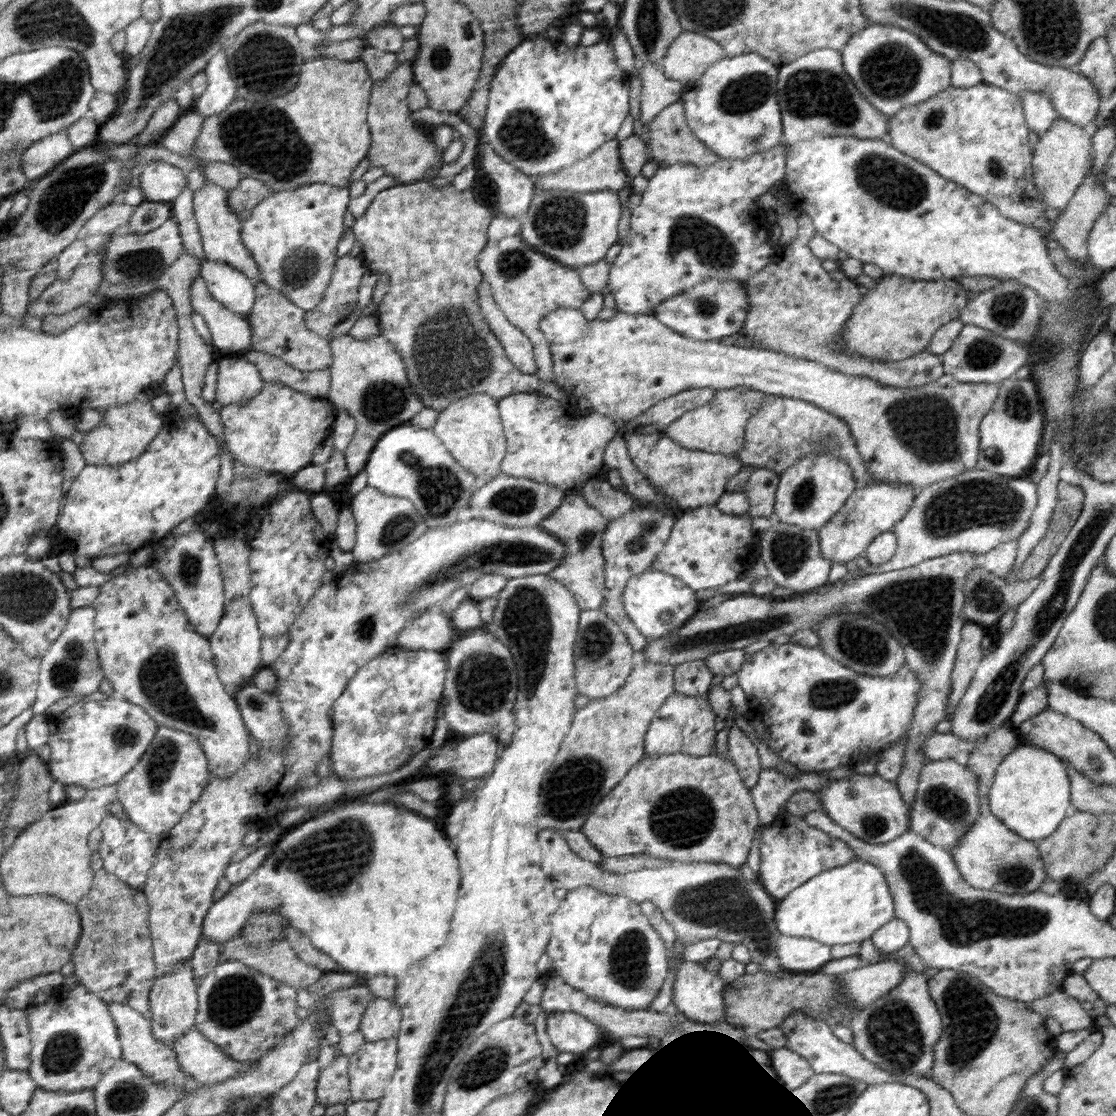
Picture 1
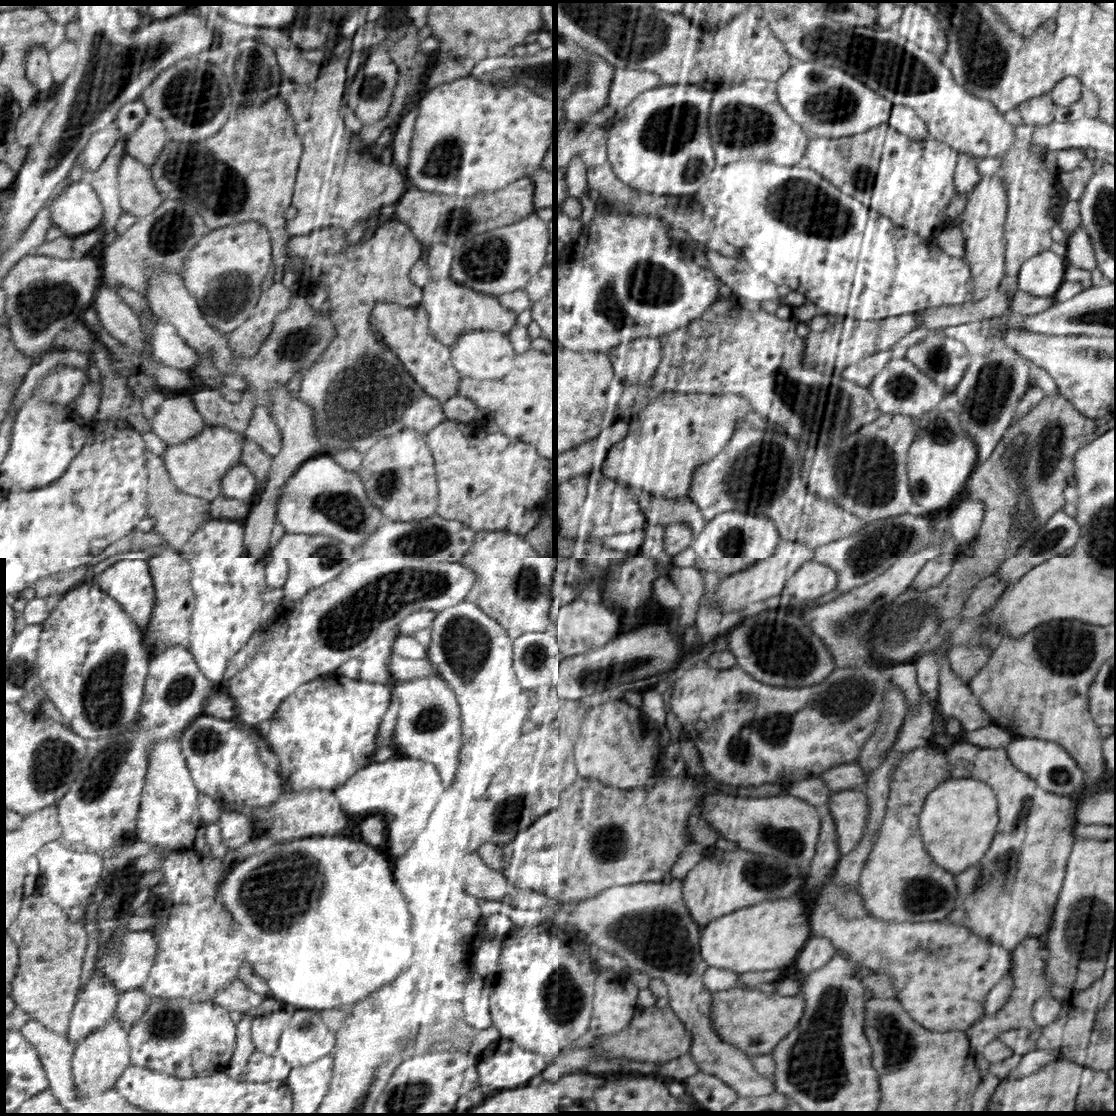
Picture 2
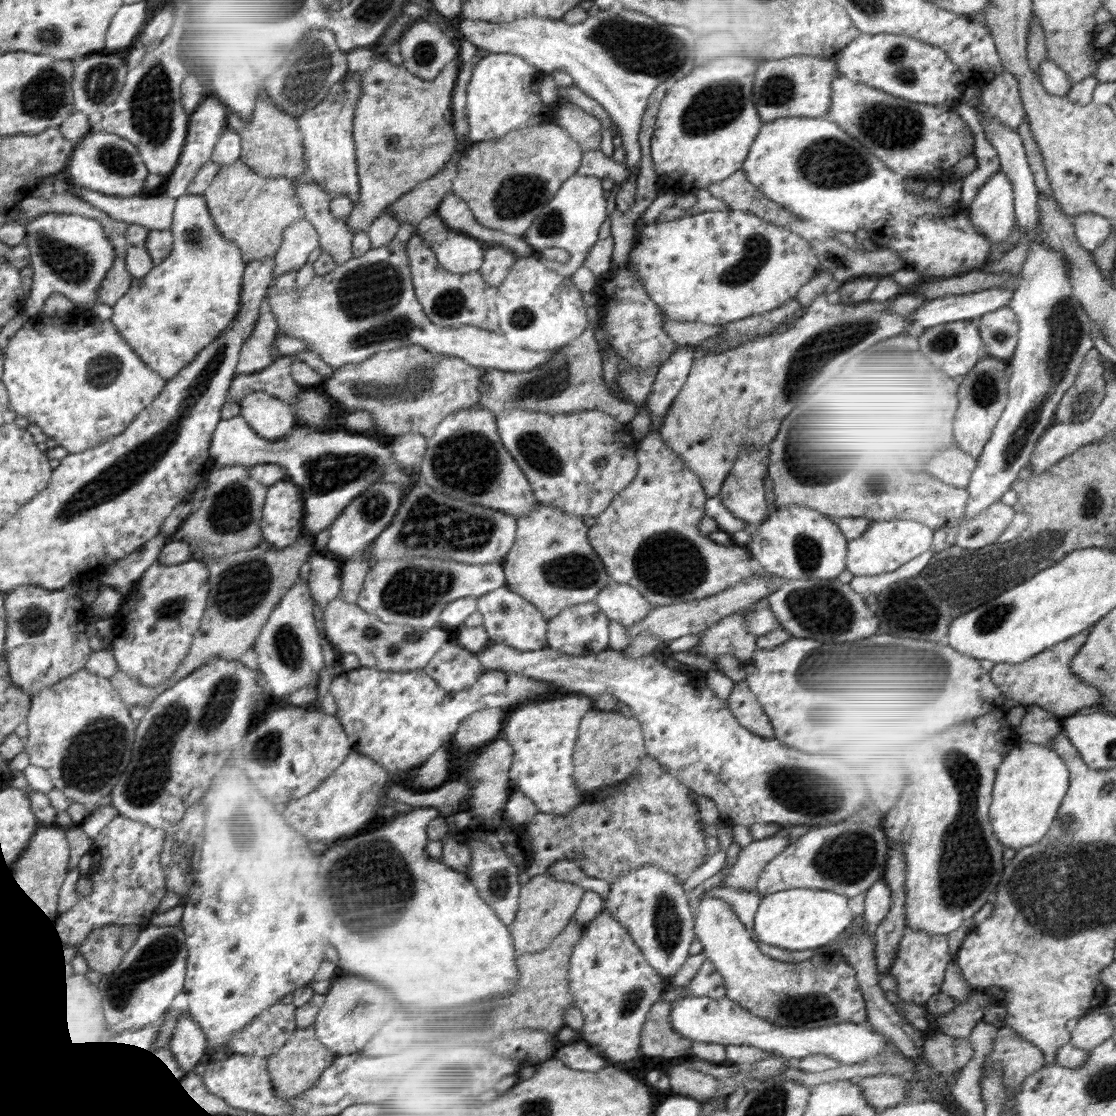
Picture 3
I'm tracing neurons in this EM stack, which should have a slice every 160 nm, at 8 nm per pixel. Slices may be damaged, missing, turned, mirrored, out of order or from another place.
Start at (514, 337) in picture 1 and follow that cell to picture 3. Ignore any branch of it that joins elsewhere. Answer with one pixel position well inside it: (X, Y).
(449, 299)

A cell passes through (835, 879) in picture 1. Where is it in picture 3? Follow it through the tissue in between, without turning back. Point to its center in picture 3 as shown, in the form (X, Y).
(794, 919)

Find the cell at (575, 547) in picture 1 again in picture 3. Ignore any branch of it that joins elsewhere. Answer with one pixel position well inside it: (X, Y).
(554, 566)

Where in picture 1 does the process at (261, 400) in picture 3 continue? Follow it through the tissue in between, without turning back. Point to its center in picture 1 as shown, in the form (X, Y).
(238, 381)

